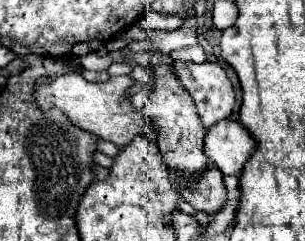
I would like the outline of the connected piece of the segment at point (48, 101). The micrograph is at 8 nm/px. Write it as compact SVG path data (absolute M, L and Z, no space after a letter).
M68 73L58 79L54 79L50 85L36 87L36 103L42 111L48 111L50 107L58 107L68 115L68 119L94 135L98 135L104 141L112 141L120 149L126 147L134 137L144 135L142 123L146 121L144 115L140 115L132 103L130 95L126 93L134 85L134 79L130 75L124 77L110 77L104 83L90 83L82 75Z

